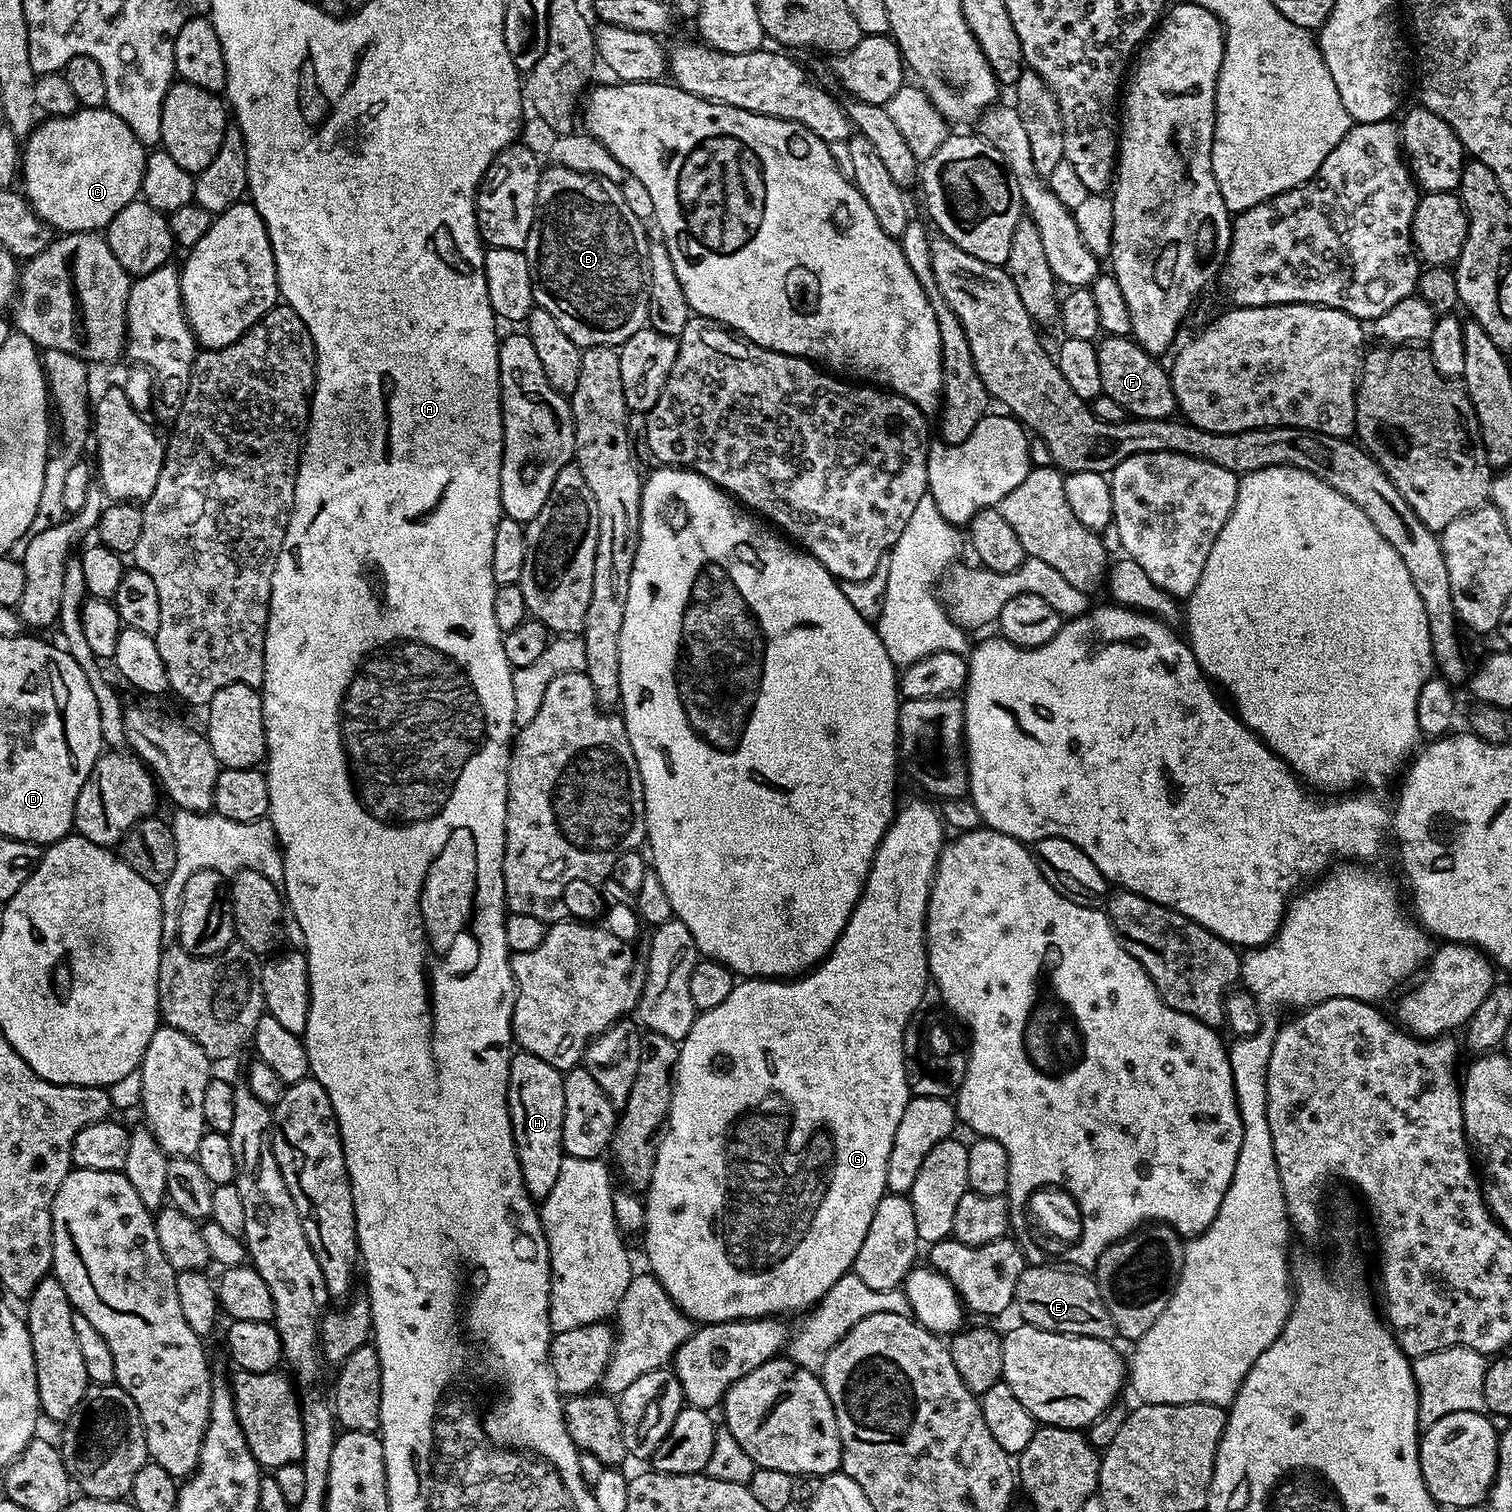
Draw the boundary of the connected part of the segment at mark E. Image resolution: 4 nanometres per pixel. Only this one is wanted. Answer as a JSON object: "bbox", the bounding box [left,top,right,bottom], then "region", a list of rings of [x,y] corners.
{"bbox":[1014,1262,1116,1341],"region":[[[1047,1262],[1024,1267],[1014,1301],[1015,1311],[1020,1311],[1019,1319],[1042,1330],[1111,1341],[1116,1336],[1114,1318],[1110,1318],[1110,1310],[1106,1310],[1106,1302],[1098,1294],[1095,1279],[1087,1271],[1063,1267],[1055,1268]]]}

